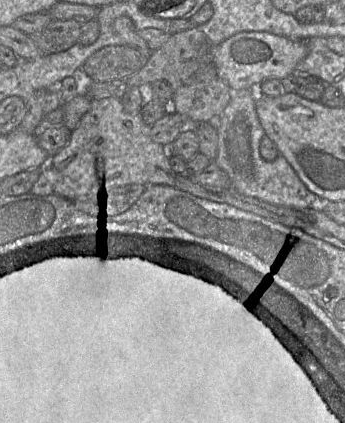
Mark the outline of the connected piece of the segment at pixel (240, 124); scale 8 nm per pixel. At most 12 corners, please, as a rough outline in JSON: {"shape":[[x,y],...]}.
{"shape":[[257,89],[231,90],[212,162],[243,195],[322,211],[282,155],[261,156]]}

